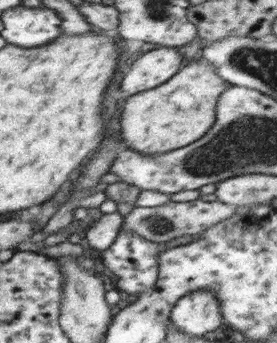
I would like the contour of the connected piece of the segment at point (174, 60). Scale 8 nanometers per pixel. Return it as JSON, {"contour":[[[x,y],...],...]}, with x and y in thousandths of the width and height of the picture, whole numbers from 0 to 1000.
{"contour":[[[545,134],[480,181],[458,216],[448,219],[444,236],[437,236],[433,259],[458,280],[473,280],[534,259],[567,257],[574,248],[596,245],[617,224],[628,224],[657,198],[657,184],[661,163],[646,157],[639,140]]]}

